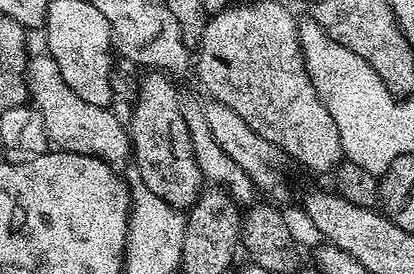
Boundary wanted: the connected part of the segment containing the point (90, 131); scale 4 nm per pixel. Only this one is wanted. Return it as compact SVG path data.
M40 52L28 58L25 81L32 104L39 115L43 115L43 127L50 142L62 153L91 155L110 163L128 162L131 157L131 138L126 122L120 121L112 108L95 107L95 103L79 99L79 95L75 95L75 91L63 83L59 67L48 52Z

